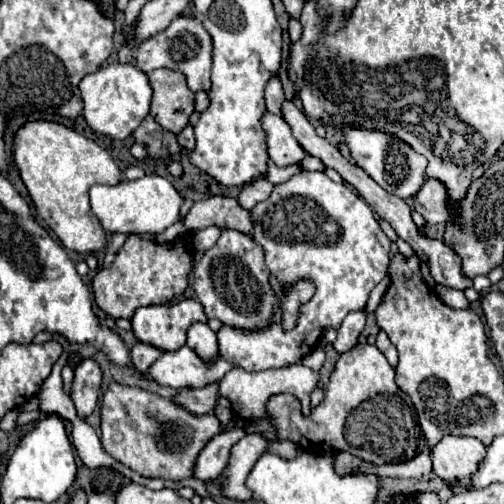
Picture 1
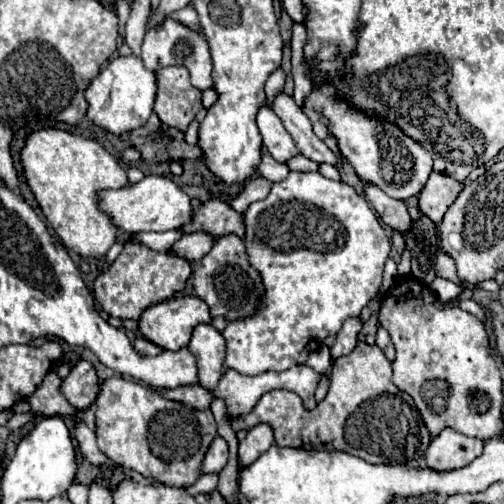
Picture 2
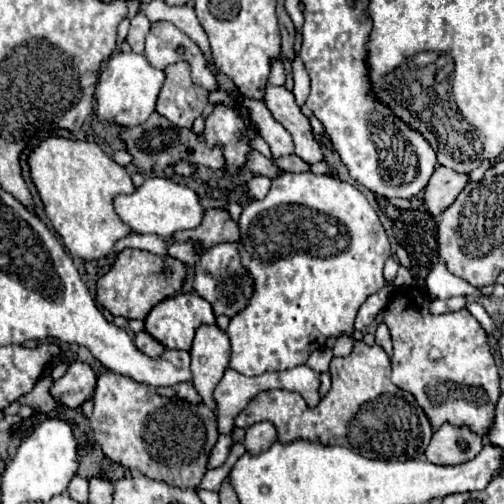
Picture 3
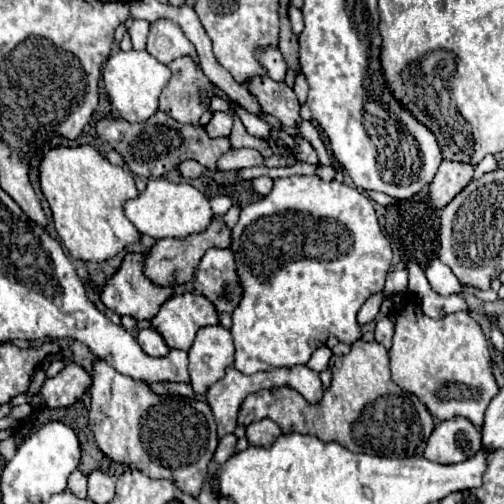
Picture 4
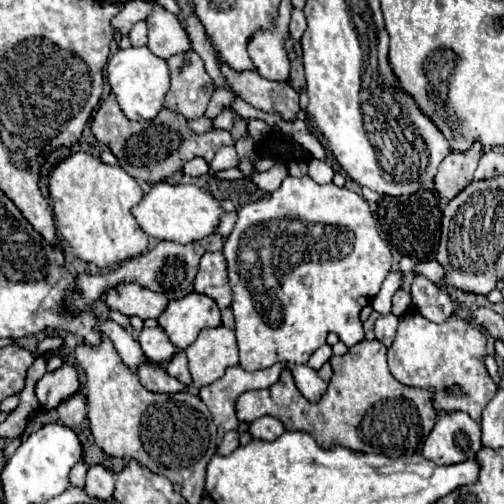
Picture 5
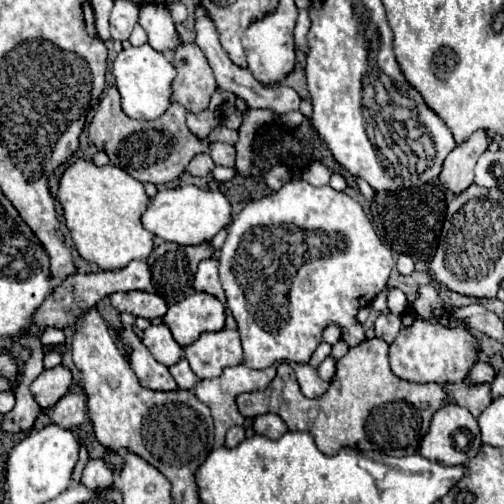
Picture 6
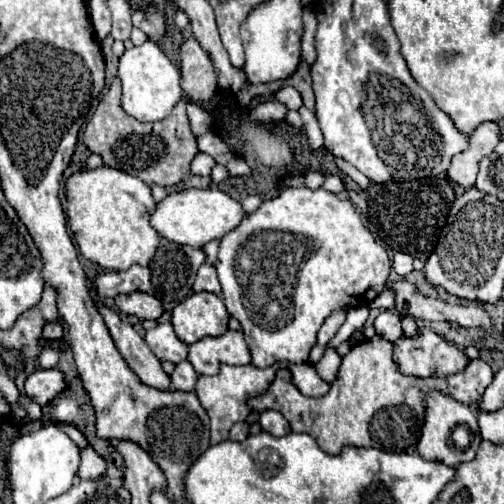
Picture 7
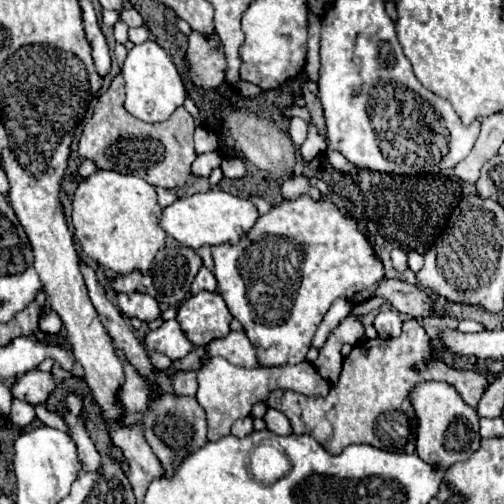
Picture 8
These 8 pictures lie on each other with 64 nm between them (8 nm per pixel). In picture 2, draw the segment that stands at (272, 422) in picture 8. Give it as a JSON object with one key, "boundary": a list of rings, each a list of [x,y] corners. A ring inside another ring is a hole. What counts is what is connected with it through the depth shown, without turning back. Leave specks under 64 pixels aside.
{"boundary":[[[258,424],[258,426],[250,428],[246,438],[238,446],[240,464],[252,464],[272,444],[274,444],[274,432],[268,424]]]}

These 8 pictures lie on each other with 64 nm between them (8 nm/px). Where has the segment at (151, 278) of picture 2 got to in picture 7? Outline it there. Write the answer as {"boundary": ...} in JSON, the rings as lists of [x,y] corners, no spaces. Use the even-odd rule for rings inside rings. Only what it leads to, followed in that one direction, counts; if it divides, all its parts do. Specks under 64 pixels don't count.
{"boundary":[[[144,292],[120,294],[120,296],[116,296],[116,306],[120,312],[138,316],[140,320],[156,320],[164,312],[160,300],[150,294],[144,294]]]}

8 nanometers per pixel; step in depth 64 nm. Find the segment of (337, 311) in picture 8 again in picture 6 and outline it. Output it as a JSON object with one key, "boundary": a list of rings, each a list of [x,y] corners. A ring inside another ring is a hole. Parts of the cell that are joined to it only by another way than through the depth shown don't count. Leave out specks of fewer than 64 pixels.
{"boundary":[[[330,324],[330,326],[324,328],[324,332],[322,332],[322,340],[328,342],[328,344],[336,344],[340,338],[342,338],[342,332],[340,332],[340,326],[338,326],[338,324]]]}

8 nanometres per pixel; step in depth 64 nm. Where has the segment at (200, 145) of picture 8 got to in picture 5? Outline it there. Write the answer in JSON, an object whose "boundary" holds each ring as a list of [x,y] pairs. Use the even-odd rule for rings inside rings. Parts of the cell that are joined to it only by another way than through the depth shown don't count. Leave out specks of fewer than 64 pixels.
{"boundary":[[[224,146],[216,152],[216,156],[212,158],[210,162],[210,168],[216,172],[216,170],[228,170],[228,168],[234,168],[238,164],[238,154],[234,150],[234,146]]]}

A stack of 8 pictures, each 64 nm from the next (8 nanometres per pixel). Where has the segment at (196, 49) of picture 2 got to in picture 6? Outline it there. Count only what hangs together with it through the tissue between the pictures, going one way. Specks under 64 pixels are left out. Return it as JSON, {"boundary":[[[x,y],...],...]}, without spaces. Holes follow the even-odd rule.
{"boundary":[[[144,4],[140,8],[138,24],[146,30],[148,44],[158,52],[170,52],[182,44],[170,12],[162,4]]]}

